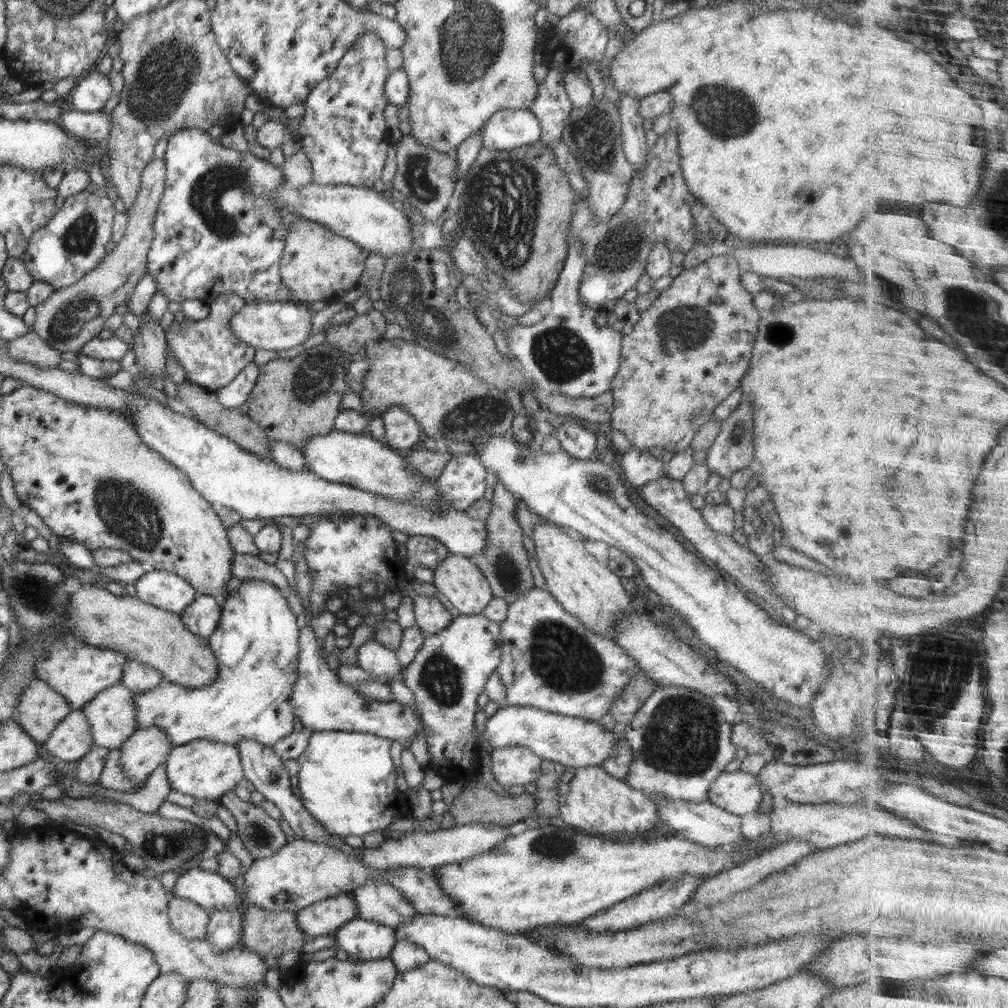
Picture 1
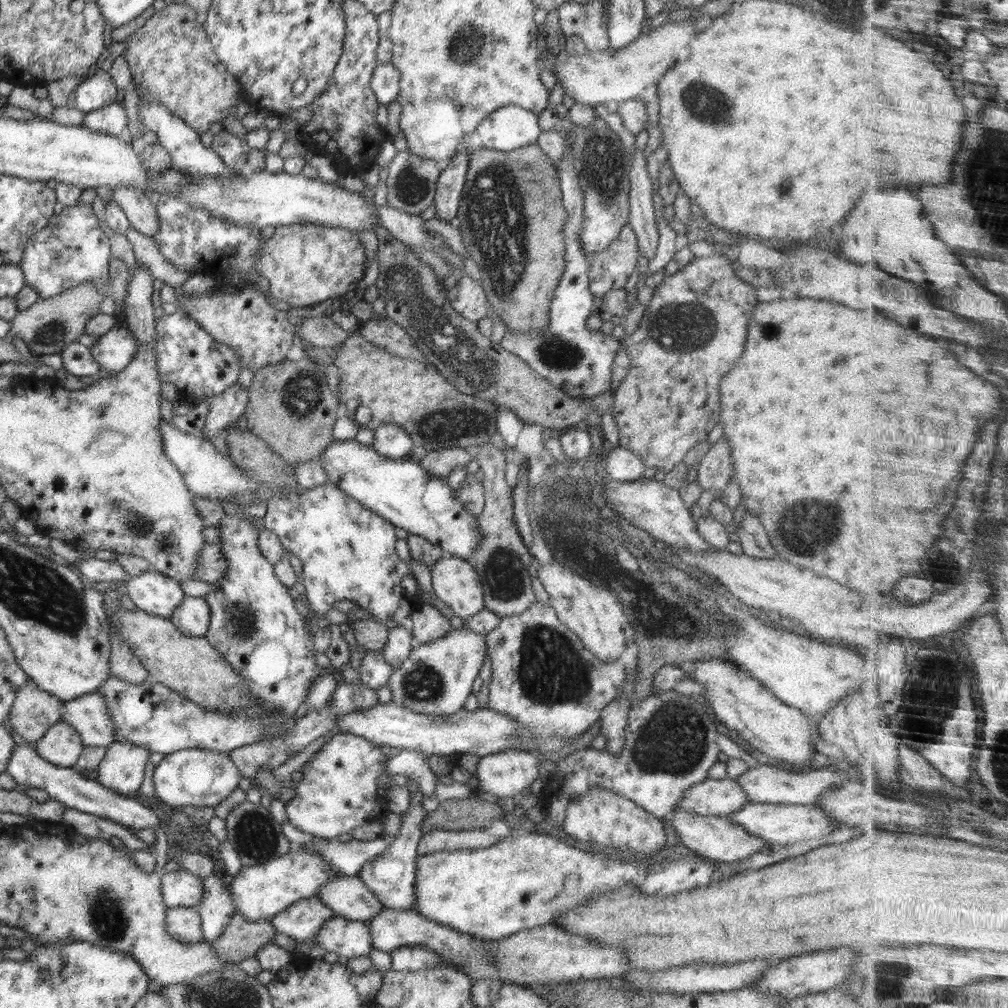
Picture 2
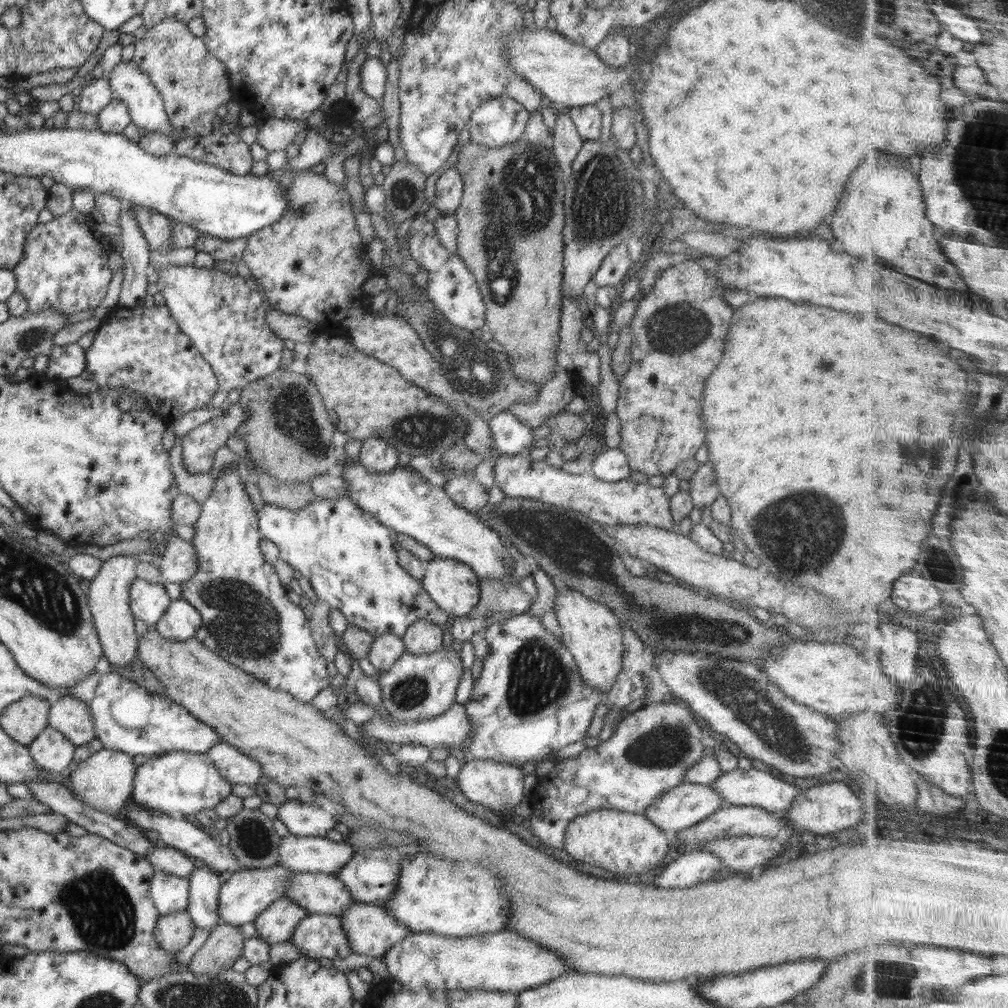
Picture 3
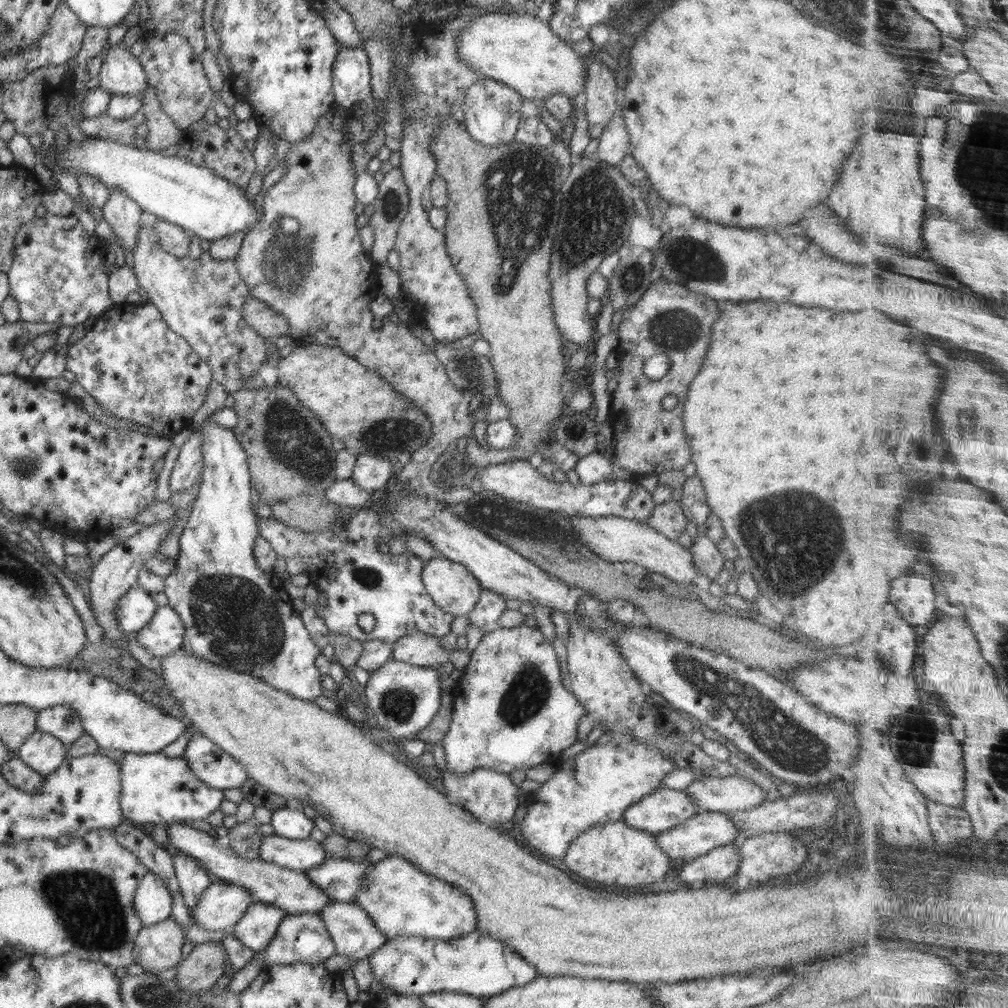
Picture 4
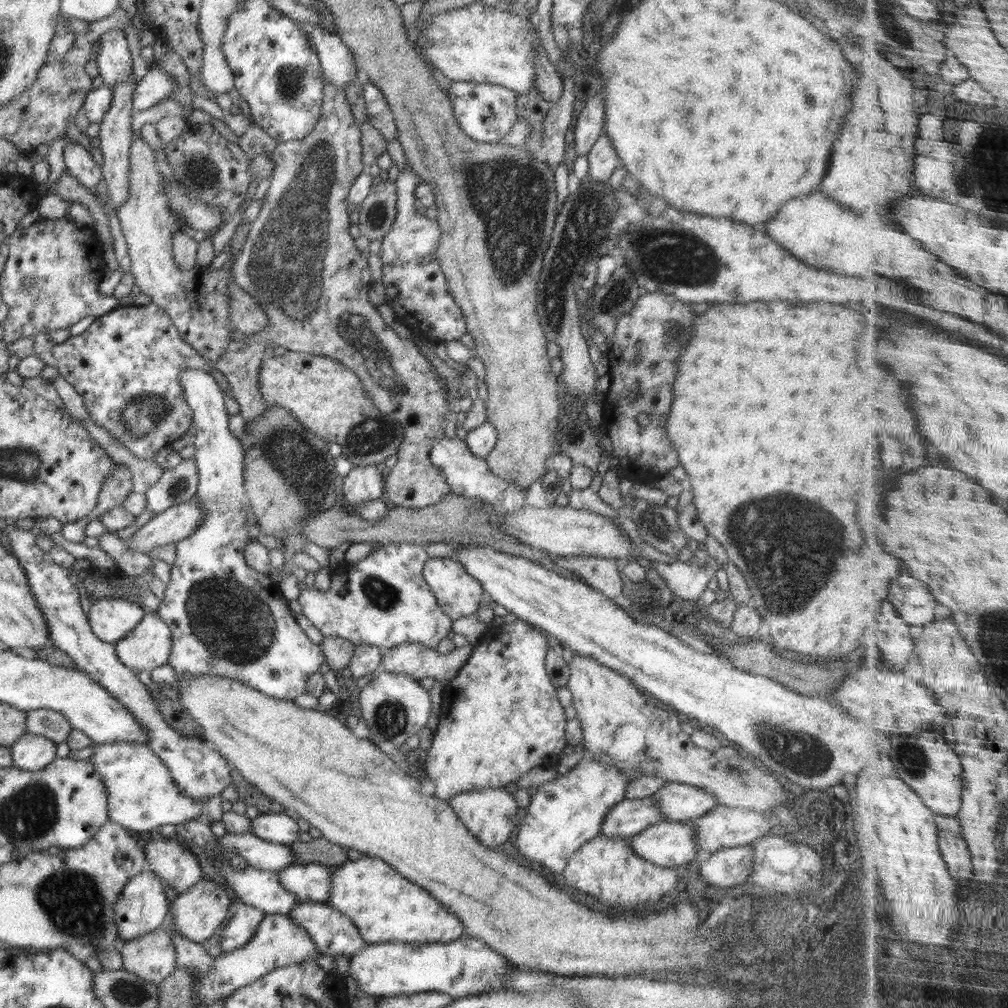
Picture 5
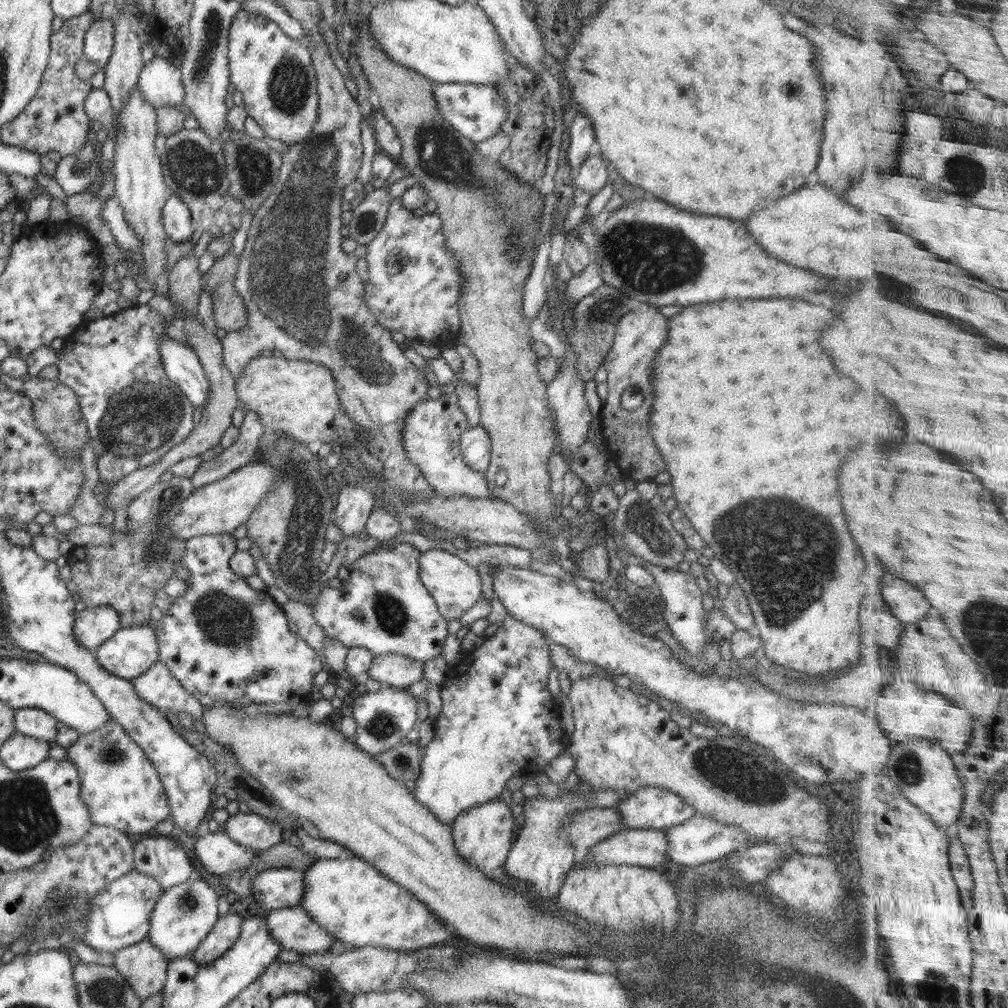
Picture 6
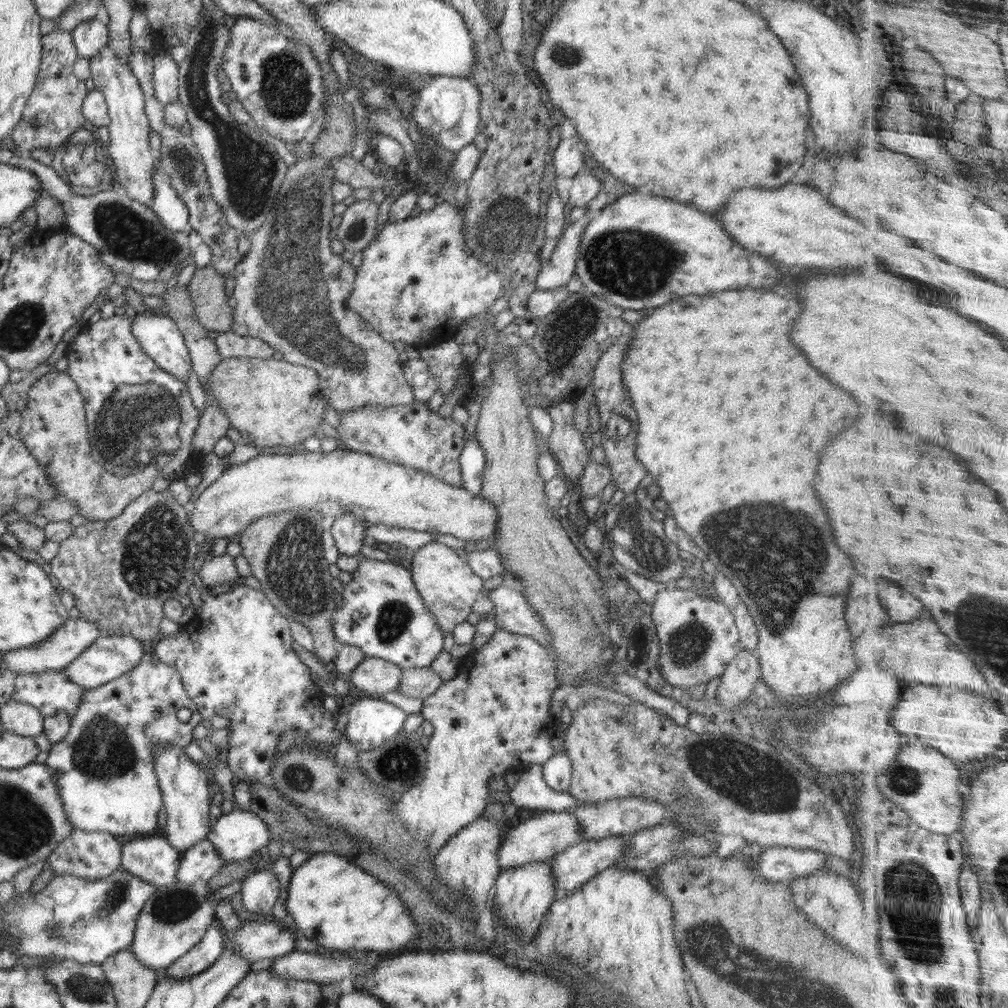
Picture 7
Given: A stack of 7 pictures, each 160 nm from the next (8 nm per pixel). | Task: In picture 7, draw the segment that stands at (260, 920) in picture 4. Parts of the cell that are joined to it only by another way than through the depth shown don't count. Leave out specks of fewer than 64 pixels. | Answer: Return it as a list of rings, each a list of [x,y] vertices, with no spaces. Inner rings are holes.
[[[217,918],[208,928],[199,944],[196,944],[188,952],[176,959],[170,966],[159,970],[158,978],[171,976],[172,978],[184,978],[194,976],[210,968],[220,955],[225,952],[226,930]]]

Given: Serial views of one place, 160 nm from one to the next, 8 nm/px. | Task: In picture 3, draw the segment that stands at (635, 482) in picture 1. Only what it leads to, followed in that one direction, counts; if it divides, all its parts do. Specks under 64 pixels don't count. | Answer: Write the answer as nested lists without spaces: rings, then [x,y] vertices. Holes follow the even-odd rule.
[[[608,448],[606,452],[598,452],[594,456],[589,471],[600,480],[618,482],[629,478],[632,469],[628,465],[626,455],[619,448]]]

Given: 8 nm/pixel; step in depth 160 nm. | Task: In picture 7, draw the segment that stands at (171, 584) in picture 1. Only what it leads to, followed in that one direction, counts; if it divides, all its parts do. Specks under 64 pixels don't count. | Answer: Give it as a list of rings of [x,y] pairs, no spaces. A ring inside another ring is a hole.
[[[73,614],[48,636],[44,642],[35,644],[34,647],[3,651],[2,656],[4,657],[4,663],[6,663],[6,670],[16,674],[40,674],[48,670],[63,670],[99,637],[97,626],[98,624],[94,624],[91,619]]]

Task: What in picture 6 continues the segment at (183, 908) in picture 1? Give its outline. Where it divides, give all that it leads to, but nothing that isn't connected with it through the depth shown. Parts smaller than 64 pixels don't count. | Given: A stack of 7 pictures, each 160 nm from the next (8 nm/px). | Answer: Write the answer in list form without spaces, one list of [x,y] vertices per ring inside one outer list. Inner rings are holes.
[[[147,939],[121,948],[113,955],[113,967],[129,982],[140,1001],[165,988],[169,961]]]

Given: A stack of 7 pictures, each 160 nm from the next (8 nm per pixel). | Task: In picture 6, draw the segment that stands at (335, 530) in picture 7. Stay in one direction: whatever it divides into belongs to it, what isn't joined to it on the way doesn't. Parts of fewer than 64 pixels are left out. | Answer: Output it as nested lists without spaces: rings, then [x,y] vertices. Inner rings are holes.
[[[344,483],[337,492],[338,504],[333,510],[331,523],[344,535],[356,536],[365,531],[365,525],[374,508],[375,497],[363,485]]]

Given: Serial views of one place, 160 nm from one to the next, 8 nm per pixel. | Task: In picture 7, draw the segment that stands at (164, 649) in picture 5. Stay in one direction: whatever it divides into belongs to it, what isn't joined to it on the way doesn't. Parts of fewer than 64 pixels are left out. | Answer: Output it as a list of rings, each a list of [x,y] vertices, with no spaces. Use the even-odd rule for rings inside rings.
[[[99,636],[63,670],[68,680],[74,684],[79,684],[86,689],[93,689],[132,671],[132,668],[136,668],[140,664],[140,660],[148,651],[151,650],[148,649],[147,644],[134,636]]]

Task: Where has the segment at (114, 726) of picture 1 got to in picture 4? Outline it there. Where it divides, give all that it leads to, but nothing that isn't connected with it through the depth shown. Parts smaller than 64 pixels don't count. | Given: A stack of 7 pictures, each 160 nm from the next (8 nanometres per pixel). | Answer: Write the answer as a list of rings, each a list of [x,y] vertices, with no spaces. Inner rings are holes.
[[[67,706],[39,710],[36,717],[36,728],[55,736],[66,746],[76,742],[85,733],[79,715]]]

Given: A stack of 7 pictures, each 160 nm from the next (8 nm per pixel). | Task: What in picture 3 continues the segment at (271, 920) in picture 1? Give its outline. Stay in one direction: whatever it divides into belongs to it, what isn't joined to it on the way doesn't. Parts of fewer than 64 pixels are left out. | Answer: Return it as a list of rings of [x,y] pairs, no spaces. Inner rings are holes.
[[[220,923],[211,930],[208,940],[206,940],[206,943],[192,956],[187,968],[196,976],[210,976],[218,974],[220,971],[230,970],[234,961],[238,956],[241,956],[246,940],[248,939],[245,939],[242,935],[240,927],[232,927],[232,925]]]

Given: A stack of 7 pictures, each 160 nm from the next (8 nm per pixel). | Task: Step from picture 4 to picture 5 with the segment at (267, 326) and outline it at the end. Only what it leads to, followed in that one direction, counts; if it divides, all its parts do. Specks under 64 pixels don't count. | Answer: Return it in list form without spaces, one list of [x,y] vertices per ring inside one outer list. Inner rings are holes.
[[[230,278],[229,290],[230,322],[234,330],[246,335],[259,333],[267,324],[268,319],[263,308],[235,280]]]

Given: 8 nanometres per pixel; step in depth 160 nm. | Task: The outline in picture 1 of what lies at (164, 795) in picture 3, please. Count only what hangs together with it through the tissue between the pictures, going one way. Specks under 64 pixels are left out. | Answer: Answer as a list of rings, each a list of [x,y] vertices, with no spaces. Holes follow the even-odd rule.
[[[194,739],[188,744],[172,747],[166,761],[166,774],[171,790],[188,794],[196,800],[215,802],[236,785],[243,783],[245,778],[236,745],[206,739]]]

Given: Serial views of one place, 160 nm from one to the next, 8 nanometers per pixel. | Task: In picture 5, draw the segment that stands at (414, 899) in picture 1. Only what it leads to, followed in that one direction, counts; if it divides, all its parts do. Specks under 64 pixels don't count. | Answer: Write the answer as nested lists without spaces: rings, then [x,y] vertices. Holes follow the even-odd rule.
[[[296,864],[278,871],[278,881],[302,903],[328,902],[334,870],[336,866]]]

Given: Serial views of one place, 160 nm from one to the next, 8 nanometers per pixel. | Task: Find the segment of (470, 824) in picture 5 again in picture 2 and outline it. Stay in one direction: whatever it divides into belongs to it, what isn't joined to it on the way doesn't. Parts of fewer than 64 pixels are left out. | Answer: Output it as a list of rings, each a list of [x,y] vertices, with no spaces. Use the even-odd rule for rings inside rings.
[[[508,748],[505,751],[480,757],[475,777],[471,783],[475,792],[490,792],[496,798],[521,797],[522,790],[530,787],[532,782],[539,778],[541,764],[532,752],[518,750],[518,748]]]

